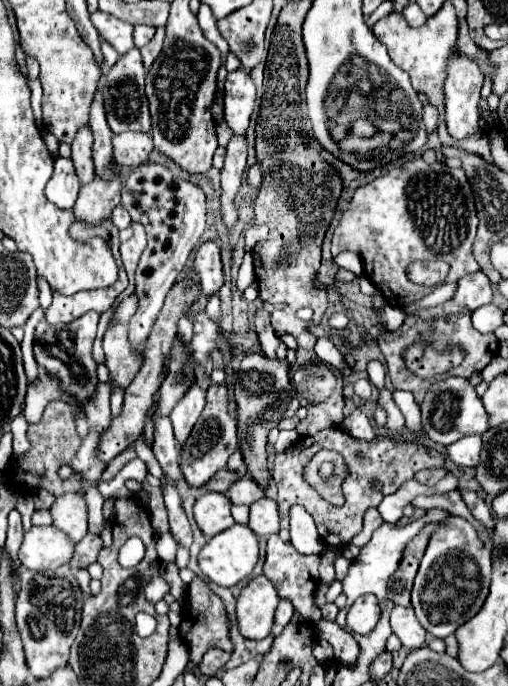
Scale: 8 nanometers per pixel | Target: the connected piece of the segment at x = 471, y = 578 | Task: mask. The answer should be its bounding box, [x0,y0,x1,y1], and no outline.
[411,515,491,639]

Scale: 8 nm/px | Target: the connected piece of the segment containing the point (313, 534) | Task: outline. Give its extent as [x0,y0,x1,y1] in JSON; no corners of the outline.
[289,505,324,555]

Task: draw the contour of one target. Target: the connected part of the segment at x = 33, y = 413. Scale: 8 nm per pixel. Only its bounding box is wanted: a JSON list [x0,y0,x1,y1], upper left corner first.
[25,371,69,423]

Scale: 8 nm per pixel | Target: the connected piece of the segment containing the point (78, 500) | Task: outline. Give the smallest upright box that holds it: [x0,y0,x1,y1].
[51,493,87,541]

